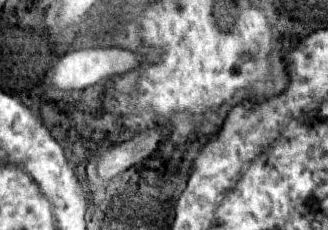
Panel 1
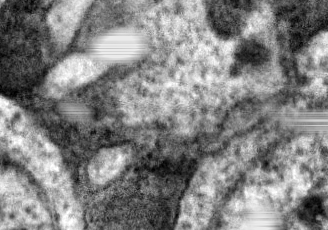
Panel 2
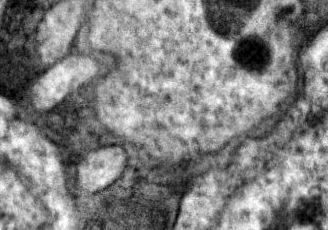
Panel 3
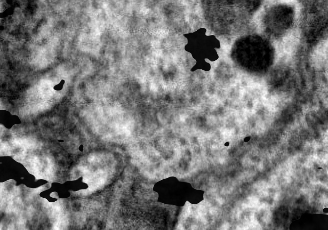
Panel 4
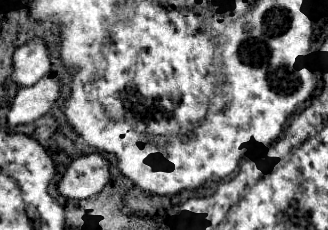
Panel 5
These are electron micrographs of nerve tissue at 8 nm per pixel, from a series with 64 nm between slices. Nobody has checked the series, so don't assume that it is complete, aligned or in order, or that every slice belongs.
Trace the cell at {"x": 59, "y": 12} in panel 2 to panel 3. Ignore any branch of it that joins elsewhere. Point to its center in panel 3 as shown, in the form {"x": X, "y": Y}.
{"x": 58, "y": 29}

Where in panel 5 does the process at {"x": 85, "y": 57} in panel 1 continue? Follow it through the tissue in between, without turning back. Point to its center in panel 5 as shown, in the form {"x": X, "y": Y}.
{"x": 31, "y": 104}

